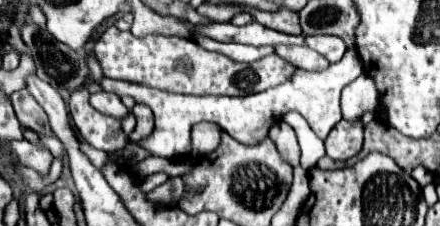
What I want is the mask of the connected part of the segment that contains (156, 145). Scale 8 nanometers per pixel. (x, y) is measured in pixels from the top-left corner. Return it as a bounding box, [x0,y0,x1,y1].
[99,49,363,159]

